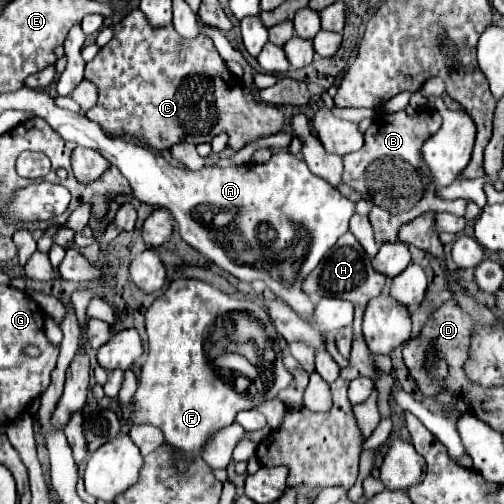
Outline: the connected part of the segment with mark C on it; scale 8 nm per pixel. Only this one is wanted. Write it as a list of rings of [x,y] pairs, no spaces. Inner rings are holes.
[[[135,9],[129,11],[119,23],[113,25],[113,39],[99,49],[93,61],[85,65],[85,79],[91,81],[99,89],[97,105],[91,107],[85,115],[87,119],[101,125],[101,129],[109,135],[131,135],[143,147],[153,147],[153,151],[171,149],[175,143],[209,143],[215,135],[227,133],[229,147],[239,151],[245,143],[273,135],[283,129],[285,115],[279,107],[257,101],[251,93],[243,91],[241,79],[233,77],[225,61],[219,57],[213,41],[205,35],[199,35],[193,41],[181,39],[173,25],[153,27],[147,17]]]

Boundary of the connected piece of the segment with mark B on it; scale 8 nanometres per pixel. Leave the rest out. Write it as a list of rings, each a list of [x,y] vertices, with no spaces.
[[[419,109],[415,115],[407,115],[405,111],[379,113],[373,125],[365,131],[365,145],[359,151],[343,157],[345,183],[357,189],[363,199],[371,203],[369,219],[379,245],[385,241],[395,241],[403,223],[409,223],[411,219],[429,211],[447,211],[445,201],[435,195],[425,163],[421,163],[421,143],[425,143],[425,139],[439,127],[441,115],[433,109]]]

